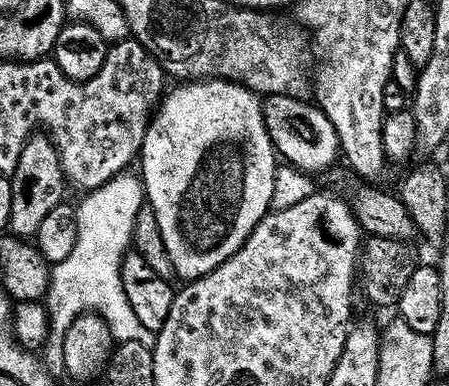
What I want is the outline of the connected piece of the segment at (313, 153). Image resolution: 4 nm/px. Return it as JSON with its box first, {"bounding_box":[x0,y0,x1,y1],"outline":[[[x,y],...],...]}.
{"bounding_box":[262,94,340,174],"outline":[[[274,94],[262,105],[262,117],[274,143],[275,153],[282,156],[287,165],[300,168],[307,174],[315,174],[323,168],[329,169],[339,159],[340,145],[332,122],[322,113],[321,108],[305,104],[290,94]]]}

